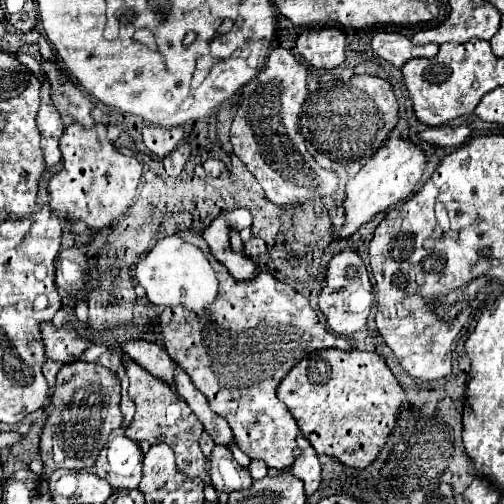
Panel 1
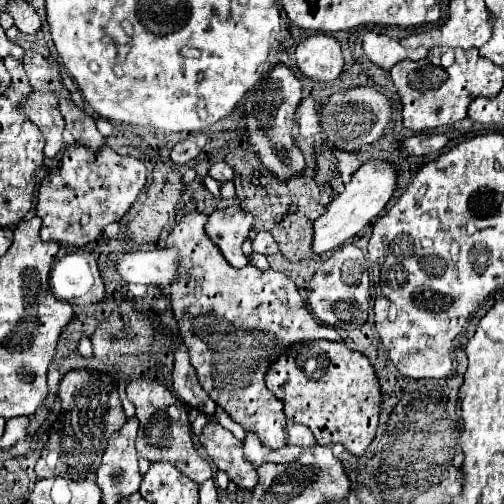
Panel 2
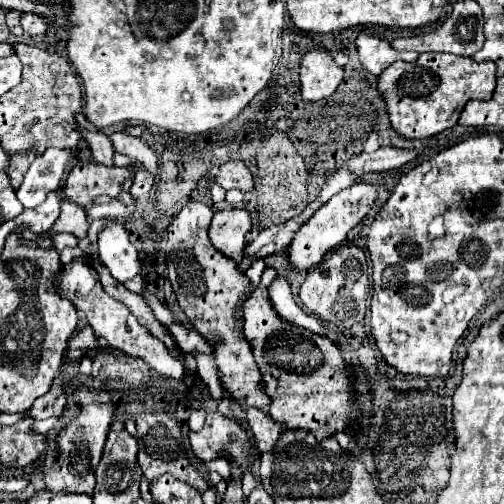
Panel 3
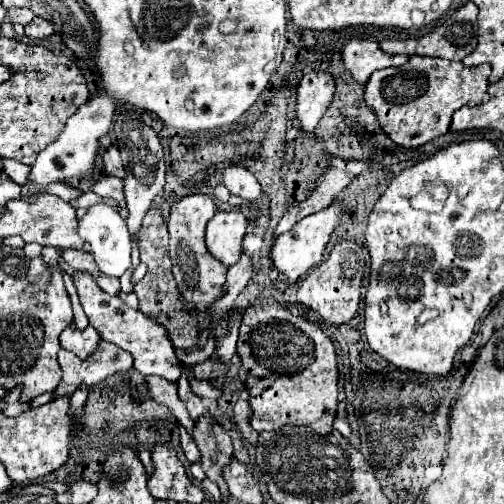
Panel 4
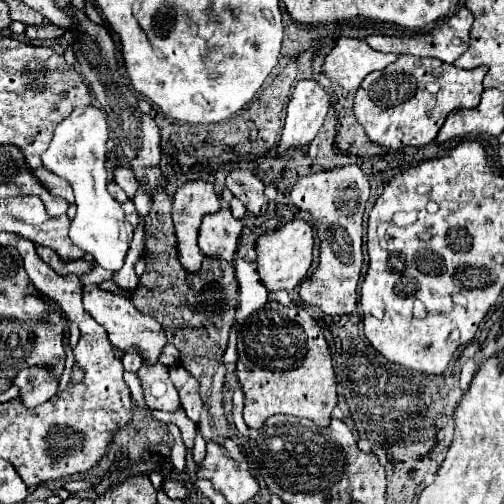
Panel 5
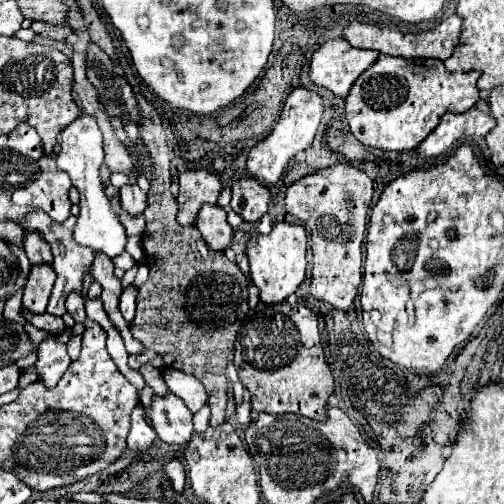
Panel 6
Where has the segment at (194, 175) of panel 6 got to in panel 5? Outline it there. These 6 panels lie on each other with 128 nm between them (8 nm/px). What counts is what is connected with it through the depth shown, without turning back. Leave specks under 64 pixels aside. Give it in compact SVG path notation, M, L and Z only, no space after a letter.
M186 182L174 194L172 220L174 220L174 230L176 230L176 250L178 250L180 262L184 264L184 270L190 274L196 274L202 266L202 260L204 260L204 254L198 248L200 222L206 214L214 214L218 208L220 208L220 200L218 200L214 186L210 182Z

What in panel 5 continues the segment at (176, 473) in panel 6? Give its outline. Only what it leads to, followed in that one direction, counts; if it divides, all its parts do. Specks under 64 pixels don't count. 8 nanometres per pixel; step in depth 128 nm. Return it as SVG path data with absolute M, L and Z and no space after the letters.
M172 424L172 436L174 436L172 464L174 464L178 470L184 470L184 466L186 466L186 446L184 446L184 442L182 442L182 436L180 436L178 426L174 426L174 424Z

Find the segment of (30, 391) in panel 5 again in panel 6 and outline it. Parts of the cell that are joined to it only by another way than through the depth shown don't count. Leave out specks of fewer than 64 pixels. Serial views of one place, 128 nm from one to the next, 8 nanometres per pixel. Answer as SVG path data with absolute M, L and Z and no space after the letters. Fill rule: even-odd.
M32 208L22 220L18 220L18 224L24 228L24 230L30 230L30 232L38 232L42 234L42 238L50 244L52 248L52 254L54 254L54 262L52 262L52 268L56 272L56 284L54 284L54 290L52 290L52 296L50 296L50 302L48 302L48 308L46 312L48 314L54 314L54 316L64 316L66 314L66 306L64 306L64 300L66 296L72 292L72 290L82 290L82 276L86 272L86 268L92 266L92 260L94 260L94 252L90 248L80 248L80 244L76 244L72 240L72 228L76 224L76 218L70 216L66 222L62 224L56 224L52 220L48 220L48 214L42 210L42 208ZM56 336L46 338L40 346L38 346L38 360L34 364L38 380L46 386L46 388L54 388L60 382L60 376L64 376L66 368L70 366L70 360L66 360L66 346L60 344L56 340Z

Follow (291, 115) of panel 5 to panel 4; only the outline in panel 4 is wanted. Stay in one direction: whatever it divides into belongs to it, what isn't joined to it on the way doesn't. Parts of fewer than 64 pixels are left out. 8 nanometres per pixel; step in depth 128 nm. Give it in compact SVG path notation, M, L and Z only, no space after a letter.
M308 72L298 84L298 106L296 116L302 124L302 130L312 132L320 122L322 114L332 102L336 80L328 72Z

